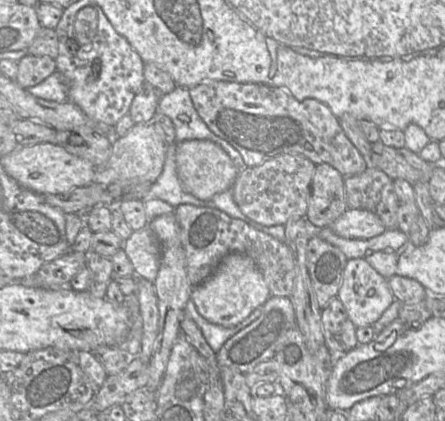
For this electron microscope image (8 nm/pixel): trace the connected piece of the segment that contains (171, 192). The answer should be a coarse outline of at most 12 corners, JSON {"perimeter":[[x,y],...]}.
{"perimeter":[[177,143],[168,145],[163,170],[142,201],[160,199],[206,207],[181,186],[175,160]]}

